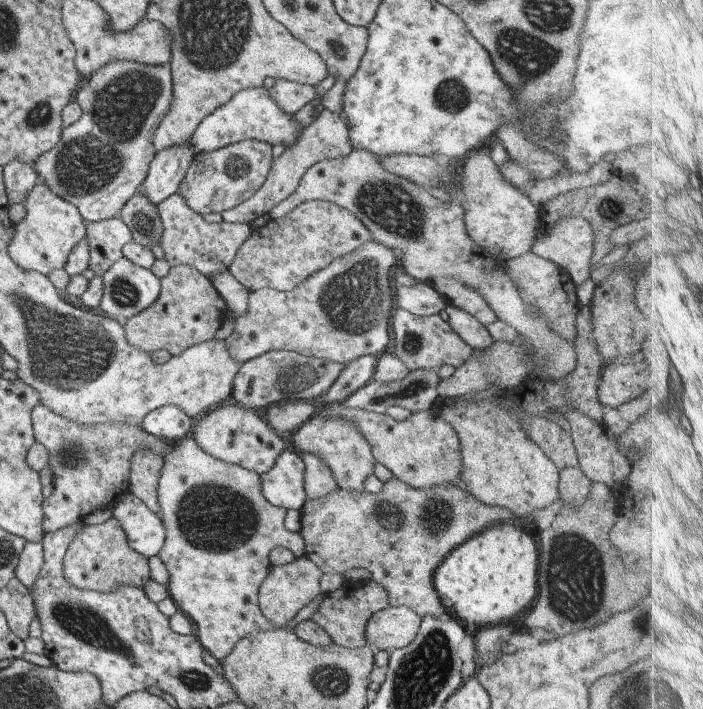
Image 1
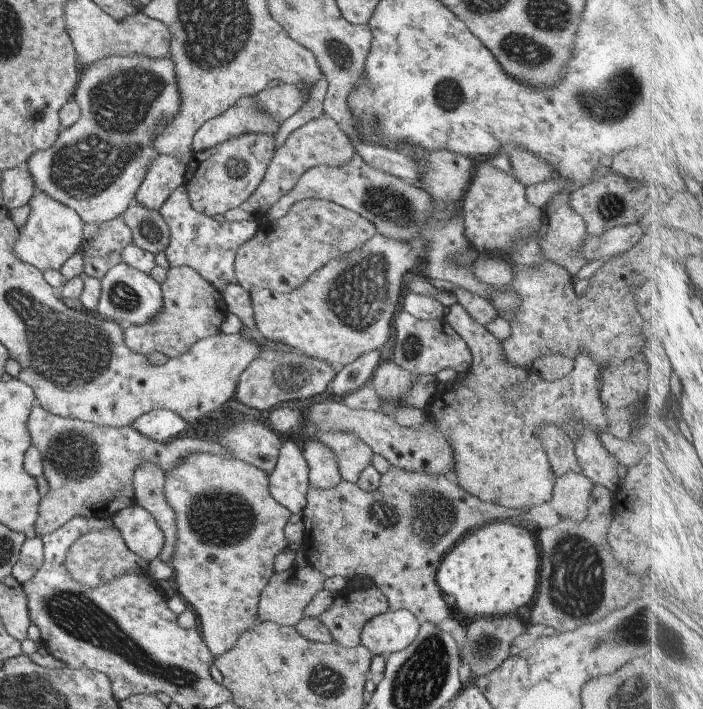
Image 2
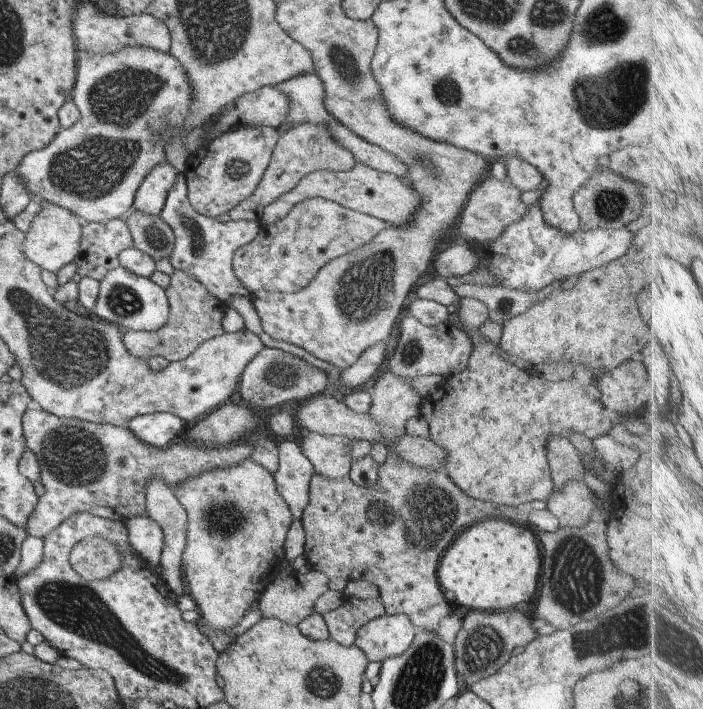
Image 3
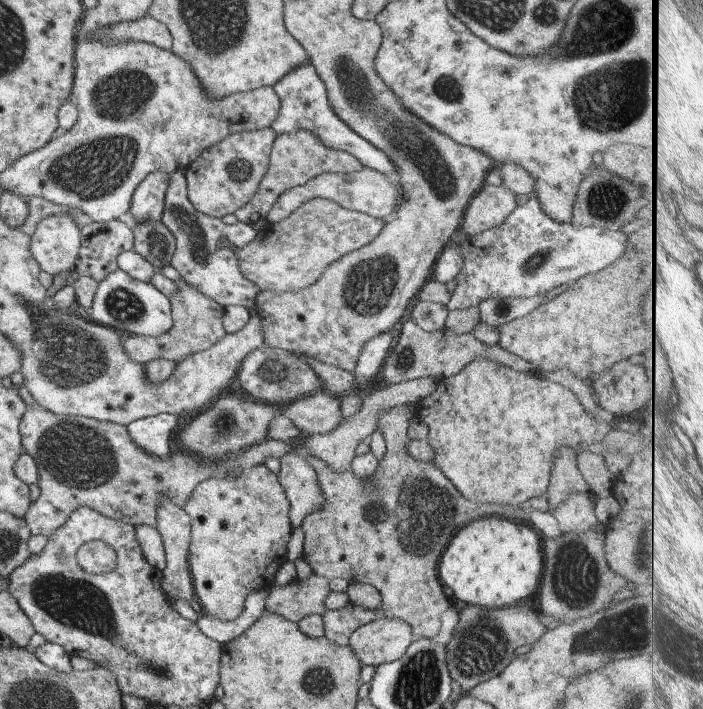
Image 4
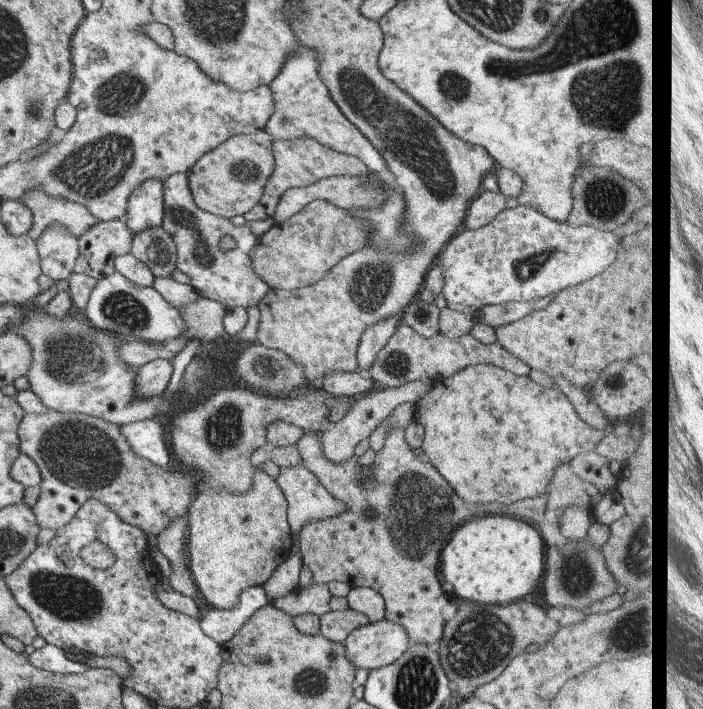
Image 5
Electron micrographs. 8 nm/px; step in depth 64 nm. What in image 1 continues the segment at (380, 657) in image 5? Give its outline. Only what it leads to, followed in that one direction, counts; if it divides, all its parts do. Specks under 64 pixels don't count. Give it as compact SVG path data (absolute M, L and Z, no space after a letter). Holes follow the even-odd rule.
M387 606L374 612L364 626L366 644L387 653L404 647L416 635L420 619L407 607Z

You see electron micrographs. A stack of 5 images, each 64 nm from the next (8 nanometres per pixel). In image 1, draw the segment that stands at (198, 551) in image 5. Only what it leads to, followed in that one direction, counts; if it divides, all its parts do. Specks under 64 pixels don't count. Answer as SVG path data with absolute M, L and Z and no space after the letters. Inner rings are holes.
M193 439L181 440L175 444L174 449L163 456L162 467L160 470L160 477L158 480L158 487L156 490L156 499L160 506L159 518L161 518L162 525L164 526L165 536L164 543L159 550L157 556L161 559L161 562L165 565L167 572L169 573L168 584L166 588L168 590L169 597L177 606L177 610L185 613L190 621L194 624L195 636L201 646L208 651L213 658L216 658L218 662L227 656L231 649L235 646L238 640L241 640L243 636L247 636L249 633L260 631L261 629L270 629L271 627L281 627L285 630L293 631L294 627L304 620L310 619L313 614L319 608L322 602L323 594L319 593L313 600L309 601L303 608L299 609L299 612L291 619L291 622L287 622L284 625L272 625L261 613L258 607L258 590L263 580L267 576L269 571L269 552L277 546L283 546L288 548L295 557L301 557L304 554L304 540L299 533L291 533L283 527L283 516L285 516L285 509L272 505L261 492L260 489L260 474L248 471L238 464L223 462L206 452L203 452Z

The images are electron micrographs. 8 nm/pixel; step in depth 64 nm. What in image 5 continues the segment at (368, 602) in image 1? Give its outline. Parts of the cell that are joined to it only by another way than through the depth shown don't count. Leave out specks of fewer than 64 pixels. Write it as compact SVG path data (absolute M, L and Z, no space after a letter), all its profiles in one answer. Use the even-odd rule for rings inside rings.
M348 608L342 611L329 610L319 617L318 623L321 635L332 643L342 644L352 630L366 625L368 620L361 613Z

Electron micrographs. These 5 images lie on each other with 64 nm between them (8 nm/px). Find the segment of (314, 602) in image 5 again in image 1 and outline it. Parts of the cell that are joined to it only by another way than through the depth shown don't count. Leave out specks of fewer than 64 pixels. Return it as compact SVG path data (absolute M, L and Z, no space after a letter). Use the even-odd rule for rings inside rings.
M305 556L295 557L284 566L270 566L265 580L258 590L258 607L260 613L272 625L284 625L309 601L320 593L319 581L323 571Z

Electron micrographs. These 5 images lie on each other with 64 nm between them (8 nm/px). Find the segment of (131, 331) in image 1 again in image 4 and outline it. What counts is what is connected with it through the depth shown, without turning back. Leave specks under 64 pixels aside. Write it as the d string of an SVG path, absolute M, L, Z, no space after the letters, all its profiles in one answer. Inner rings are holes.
M183 278L174 283L178 286L178 292L169 298L173 326L165 335L159 337L131 335L123 340L123 350L131 362L146 362L153 358L164 358L174 362L182 361L193 353L209 348L226 333L222 325L224 307L196 291Z

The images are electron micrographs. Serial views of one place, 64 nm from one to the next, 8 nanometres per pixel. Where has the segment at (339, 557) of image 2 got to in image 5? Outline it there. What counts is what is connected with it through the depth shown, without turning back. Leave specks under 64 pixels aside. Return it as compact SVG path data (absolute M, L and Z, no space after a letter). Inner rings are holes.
M396 428L388 432L384 440L384 446L381 447L381 450L378 450L374 454L374 461L372 464L364 467L360 466L357 463L357 456L355 454L351 455L349 459L344 460L340 463L332 463L330 460L327 460L327 457L323 454L322 444L320 443L320 436L322 435L321 431L315 431L314 433L303 433L299 440L295 444L297 448L300 459L302 460L301 464L315 476L319 481L319 484L326 490L328 493L338 501L346 504L346 510L334 517L329 519L323 519L322 521L311 521L306 525L302 526L300 533L298 534L299 540L299 554L301 556L302 565L311 572L312 582L317 583L318 585L326 585L329 582L333 581L343 581L351 587L369 587L372 588L375 592L378 592L384 600L384 619L386 621L395 622L401 625L406 632L408 638L408 646L413 645L427 645L433 644L435 640L439 639L442 633L442 628L444 625L443 614L441 610L447 606L446 594L444 593L446 587L441 583L439 578L439 558L440 552L444 547L444 544L448 541L451 532L457 528L459 525L466 523L467 521L477 518L477 516L485 516L485 514L499 515L503 514L507 510L507 506L503 504L483 504L483 506L475 506L475 504L465 504L463 500L459 500L449 484L445 482L445 479L427 462L420 456L415 456L414 452L403 440L403 429Z

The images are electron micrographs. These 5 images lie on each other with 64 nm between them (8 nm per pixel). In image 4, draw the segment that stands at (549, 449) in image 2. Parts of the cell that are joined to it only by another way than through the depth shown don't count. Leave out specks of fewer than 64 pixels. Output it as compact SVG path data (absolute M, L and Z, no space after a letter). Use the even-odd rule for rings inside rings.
M562 447L554 456L551 465L548 488L545 492L549 512L562 503L571 493L581 493L587 485L575 466L575 456L578 452Z

